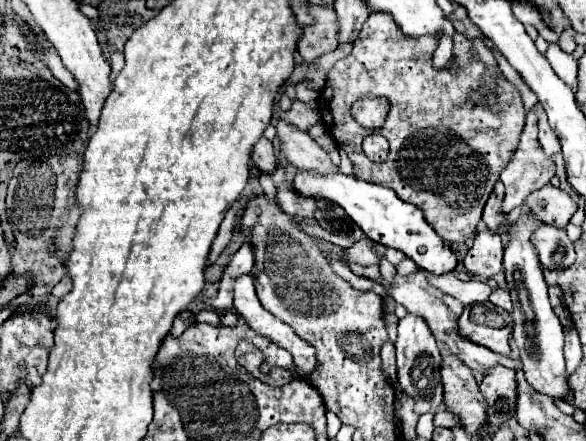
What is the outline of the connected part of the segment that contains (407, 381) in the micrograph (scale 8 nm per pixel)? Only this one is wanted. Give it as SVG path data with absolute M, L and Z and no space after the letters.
M406 314L398 322L398 340L396 340L396 360L398 360L398 386L402 392L442 392L442 378L440 378L440 364L442 356L436 344L436 338L432 336L428 324L422 320L422 316Z

